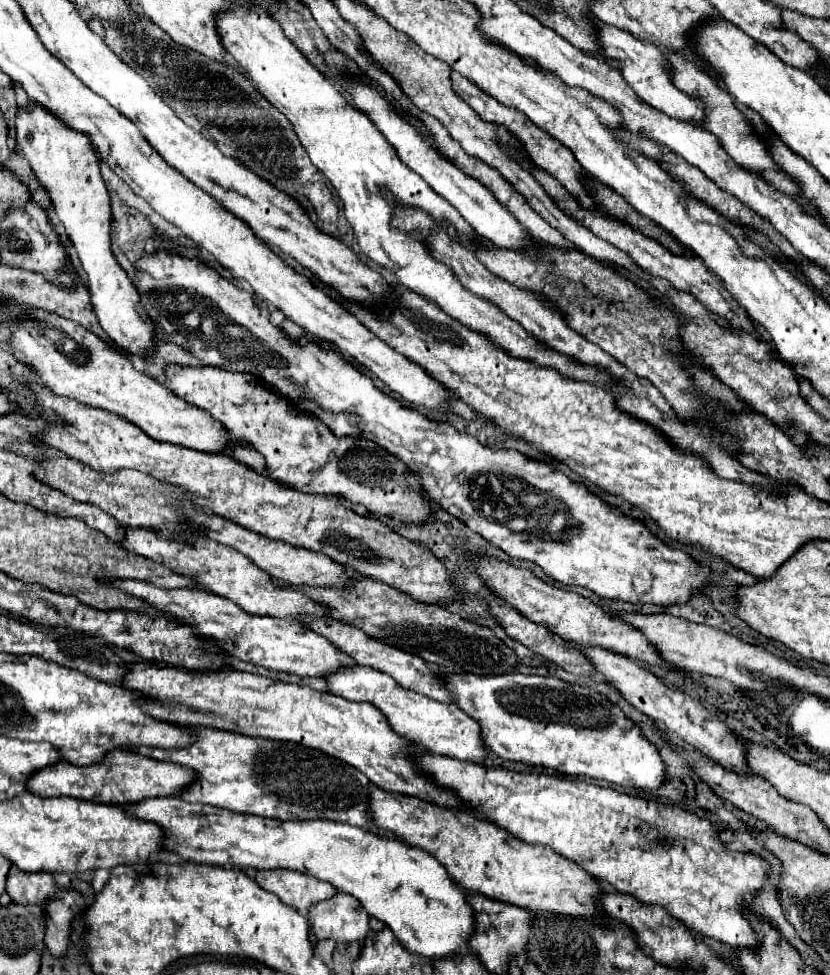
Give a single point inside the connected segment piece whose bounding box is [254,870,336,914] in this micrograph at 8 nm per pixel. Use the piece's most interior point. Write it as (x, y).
(300, 891)

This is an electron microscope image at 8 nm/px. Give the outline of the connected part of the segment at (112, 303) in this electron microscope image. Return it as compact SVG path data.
M40 106L20 110L16 118L16 142L20 154L28 160L38 182L48 190L54 214L78 252L84 272L88 274L90 302L104 332L132 354L146 356L154 344L154 326L144 308L132 280L120 268L110 250L110 196L100 176L100 158L92 154L92 146L74 130L60 126L56 118L48 118Z

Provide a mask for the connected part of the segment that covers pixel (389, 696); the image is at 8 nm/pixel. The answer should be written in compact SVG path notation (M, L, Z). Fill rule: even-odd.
M342 666L340 670L326 674L324 680L330 694L354 702L370 702L372 706L376 706L386 716L392 730L404 736L416 748L430 750L432 754L452 756L458 760L486 762L488 754L484 746L480 746L480 728L476 726L476 722L472 722L472 718L468 718L468 714L456 710L456 706L442 704L412 690L404 690L400 684L392 682L392 678L388 678L386 674L372 670L368 666Z

